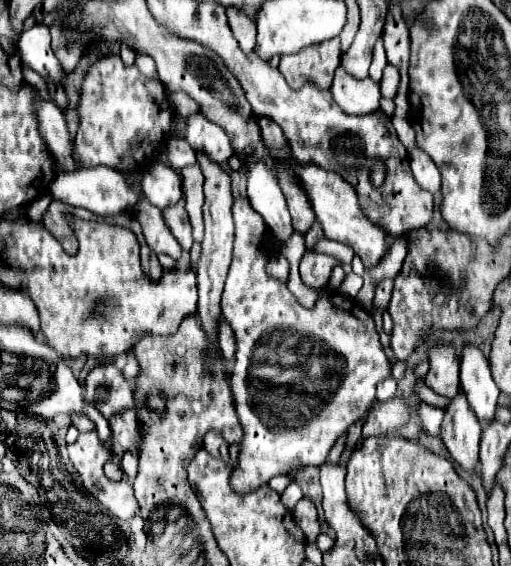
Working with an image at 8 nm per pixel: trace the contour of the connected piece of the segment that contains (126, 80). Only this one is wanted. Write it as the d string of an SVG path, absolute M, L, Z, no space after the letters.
M103 55L89 65L81 81L79 103L77 103L79 129L73 143L75 169L107 165L123 173L137 173L145 169L159 155L167 135L179 127L189 145L207 155L215 163L225 163L233 155L227 133L211 123L201 111L179 117L171 105L167 87L155 77L147 79L141 75L137 65L125 65L119 55Z

